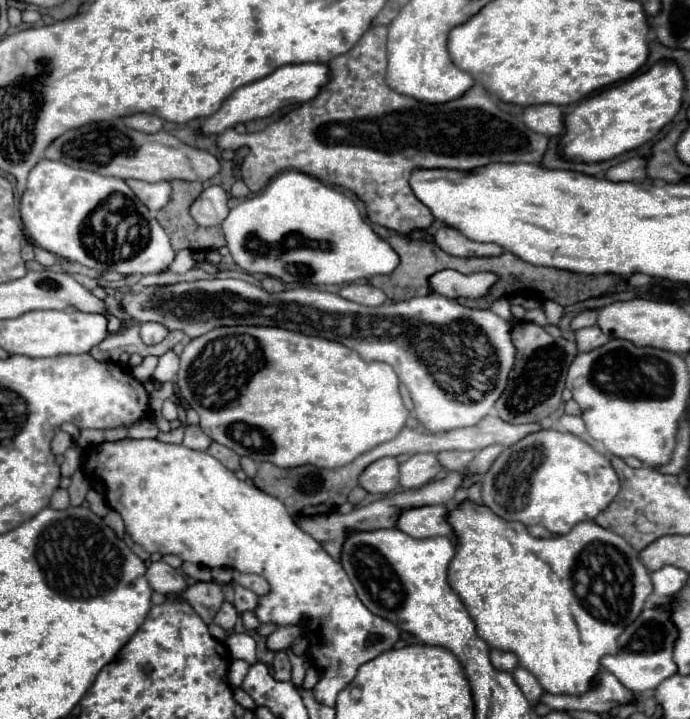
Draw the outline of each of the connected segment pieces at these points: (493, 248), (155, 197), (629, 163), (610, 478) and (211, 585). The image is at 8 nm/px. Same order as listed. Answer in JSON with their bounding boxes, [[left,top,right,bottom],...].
[[434,228,502,256],[128,180,170,210],[604,158,646,182],[482,430,620,538],[168,582,224,624]]

